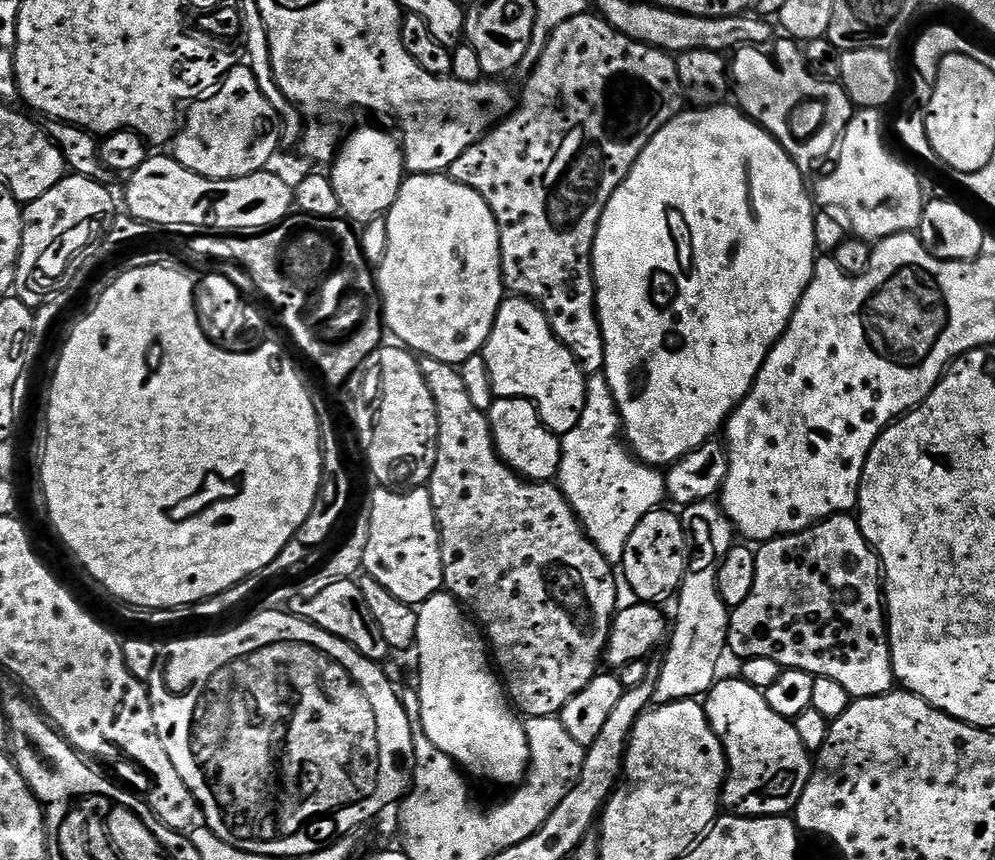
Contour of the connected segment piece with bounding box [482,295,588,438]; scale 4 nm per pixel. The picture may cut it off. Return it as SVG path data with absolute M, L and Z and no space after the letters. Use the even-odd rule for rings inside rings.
M514 295L501 302L490 338L484 343L483 360L493 397L528 400L538 410L544 425L561 438L578 426L586 406L586 373L556 337L546 314L535 302Z

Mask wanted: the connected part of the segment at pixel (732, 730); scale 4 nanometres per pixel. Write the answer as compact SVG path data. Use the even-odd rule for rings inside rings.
M717 679L712 688L703 697L704 713L714 730L714 734L722 742L724 753L728 759L728 777L724 779L722 804L729 813L738 816L787 816L793 811L802 798L802 790L806 790L806 782L812 777L813 757L802 746L802 738L798 738L798 730L793 721L782 718L782 714L774 714L770 710L770 702L766 702L763 691L747 684L745 680Z

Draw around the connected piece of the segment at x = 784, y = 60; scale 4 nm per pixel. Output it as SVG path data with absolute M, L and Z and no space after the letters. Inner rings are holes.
M784 38L778 44L773 56L767 47L754 44L735 49L736 57L730 60L735 103L792 155L799 168L809 170L837 151L840 138L853 118L854 105L843 84L820 80L808 69L803 51L791 39Z

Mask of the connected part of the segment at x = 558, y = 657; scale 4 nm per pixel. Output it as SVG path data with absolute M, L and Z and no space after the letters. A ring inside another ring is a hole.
M429 356L420 360L420 369L426 378L426 386L430 386L430 394L434 394L434 406L438 410L438 450L436 451L434 470L426 487L434 506L436 524L440 527L444 588L456 600L459 600L461 605L478 621L479 627L490 645L495 667L502 677L502 683L511 703L525 717L556 716L564 709L566 702L570 702L570 698L574 698L574 694L578 694L578 690L585 688L601 671L604 649L608 646L608 635L612 629L612 620L618 611L618 603L616 604L617 573L616 576L612 573L615 572L613 565L609 564L607 558L593 546L592 541L584 532L583 526L580 525L580 520L574 514L574 510L566 502L566 498L560 493L559 487L555 483L526 480L523 476L517 476L501 460L492 441L492 431L488 425L485 409L479 408L472 401L472 396L468 393L467 382L460 377L461 369L446 362L438 362Z

